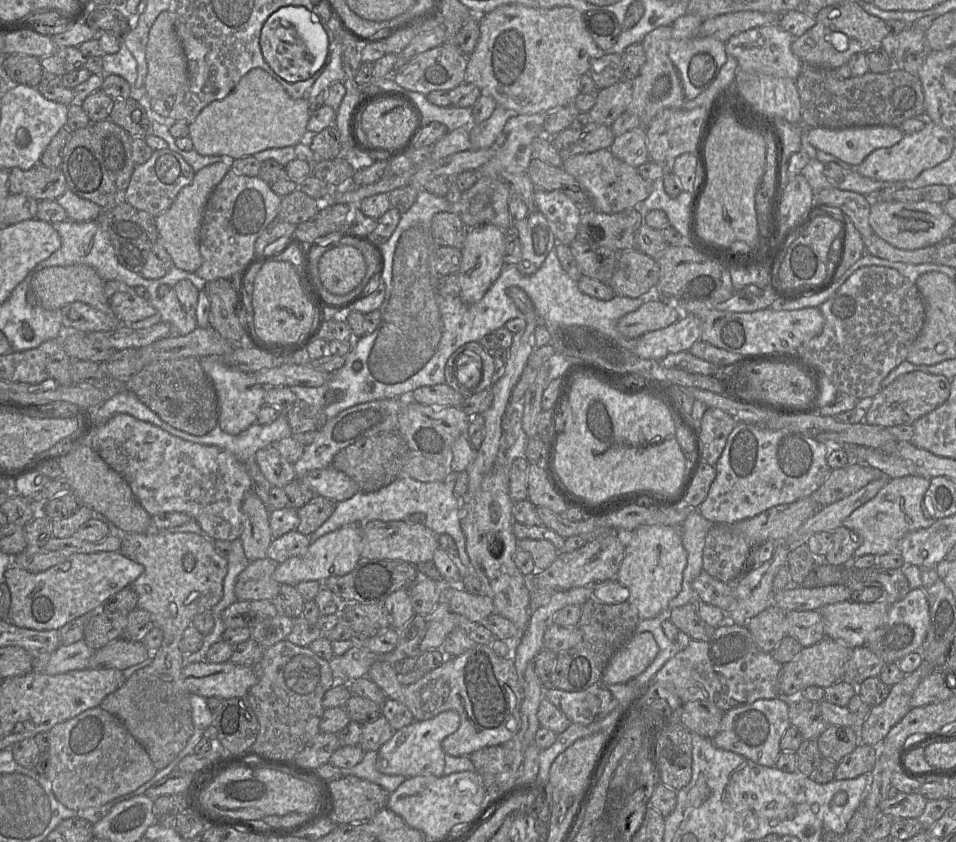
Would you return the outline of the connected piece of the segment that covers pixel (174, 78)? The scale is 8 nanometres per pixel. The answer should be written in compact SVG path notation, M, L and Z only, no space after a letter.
M168 10L158 15L149 31L146 45L146 61L147 75L144 81L144 96L147 98L175 96L186 82L187 61Z

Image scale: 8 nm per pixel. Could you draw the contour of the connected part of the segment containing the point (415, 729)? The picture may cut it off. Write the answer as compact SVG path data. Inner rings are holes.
M447 710L435 717L416 721L396 730L393 736L378 750L376 768L388 775L442 776L445 768L445 755L442 748L444 738L454 733L460 725L460 716L456 711Z

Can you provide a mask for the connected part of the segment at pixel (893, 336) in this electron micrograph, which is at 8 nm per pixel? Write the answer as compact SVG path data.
M877 265L856 270L819 306L819 310L825 319L822 332L803 343L797 353L815 368L820 377L828 377L839 393L848 394L858 400L873 398L880 392L882 380L906 360L909 348L921 332L925 321L925 304L916 284L895 269Z

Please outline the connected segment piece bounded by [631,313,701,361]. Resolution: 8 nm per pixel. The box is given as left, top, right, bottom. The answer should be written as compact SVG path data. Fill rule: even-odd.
M681 313L681 318L668 327L631 339L637 339L633 350L636 356L661 361L670 353L688 351L700 338L700 319L693 314Z

